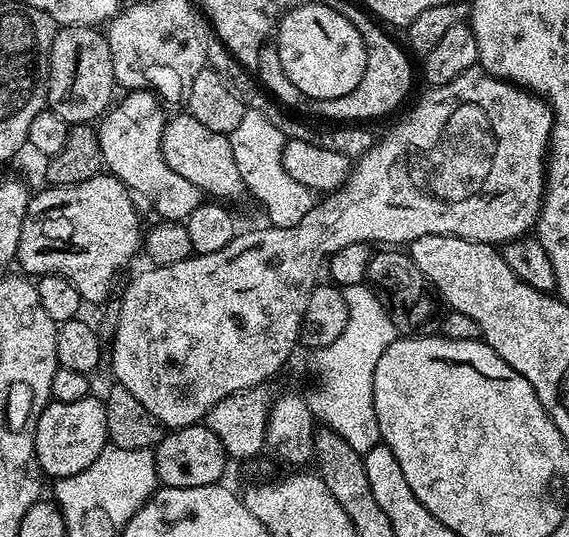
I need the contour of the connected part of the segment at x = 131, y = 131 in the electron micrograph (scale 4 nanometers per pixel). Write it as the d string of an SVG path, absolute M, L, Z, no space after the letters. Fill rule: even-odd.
M147 89L128 91L123 96L124 98L121 101L119 98L109 108L98 125L100 146L102 147L102 155L104 156L107 172L118 178L123 185L128 186L133 194L139 195L141 193L156 208L157 214L155 216L157 218L165 221L187 222L188 216L201 205L202 194L198 187L194 187L194 183L190 183L190 179L182 179L182 175L178 175L178 171L170 171L170 167L162 155L162 147L160 146L161 130L152 126L163 126L166 121L166 116L164 117L163 111L160 110L162 108L160 98L150 95Z

